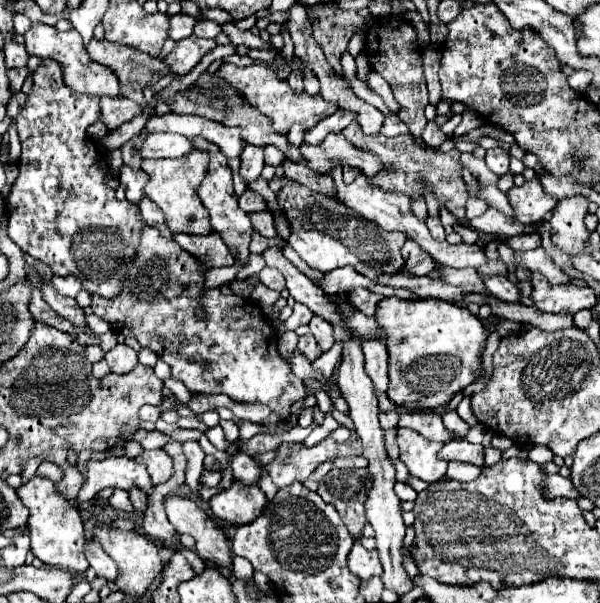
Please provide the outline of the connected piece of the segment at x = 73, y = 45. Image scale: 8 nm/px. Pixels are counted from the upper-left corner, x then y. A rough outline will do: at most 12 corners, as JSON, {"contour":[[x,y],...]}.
{"contour":[[32,22],[30,56],[60,62],[72,90],[120,96],[114,72],[90,60],[74,28]]}

